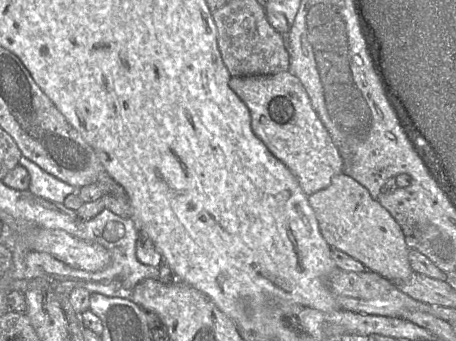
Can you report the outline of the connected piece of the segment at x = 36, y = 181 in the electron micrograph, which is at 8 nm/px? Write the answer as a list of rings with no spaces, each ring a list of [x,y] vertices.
[[[23,155],[20,158],[19,164],[26,168],[29,172],[29,190],[37,196],[50,201],[63,203],[69,194],[80,189],[44,171],[36,163]]]

